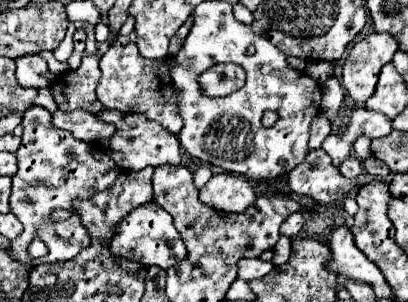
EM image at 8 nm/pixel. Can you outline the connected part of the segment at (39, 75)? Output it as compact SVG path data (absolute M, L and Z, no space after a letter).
M28 54L16 60L16 78L18 84L26 88L48 88L56 76L52 76L46 62L38 54Z

